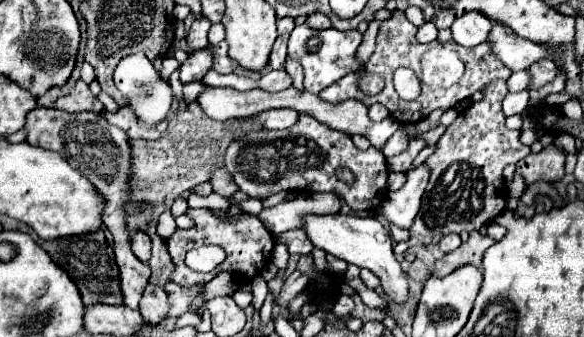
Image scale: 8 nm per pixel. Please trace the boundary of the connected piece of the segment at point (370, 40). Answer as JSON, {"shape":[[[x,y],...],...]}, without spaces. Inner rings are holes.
{"shape":[[[371,21],[371,23],[369,23],[369,29],[367,29],[367,33],[363,35],[363,43],[359,45],[359,55],[357,55],[357,57],[363,61],[363,63],[367,63],[367,61],[369,61],[369,57],[371,57],[371,53],[375,51],[379,25],[381,25],[381,21]]]}

